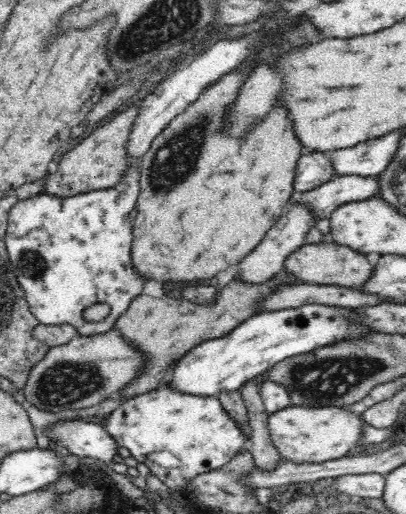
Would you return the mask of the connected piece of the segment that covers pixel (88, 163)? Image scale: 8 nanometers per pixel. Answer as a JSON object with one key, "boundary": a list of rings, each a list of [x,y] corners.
{"boundary":[[[135,106],[116,115],[111,121],[102,124],[90,131],[88,137],[83,139],[58,162],[56,173],[48,175],[42,191],[46,194],[67,198],[82,192],[108,189],[118,185],[129,167],[129,155],[127,142],[129,142],[130,129],[137,119],[138,108]]]}

